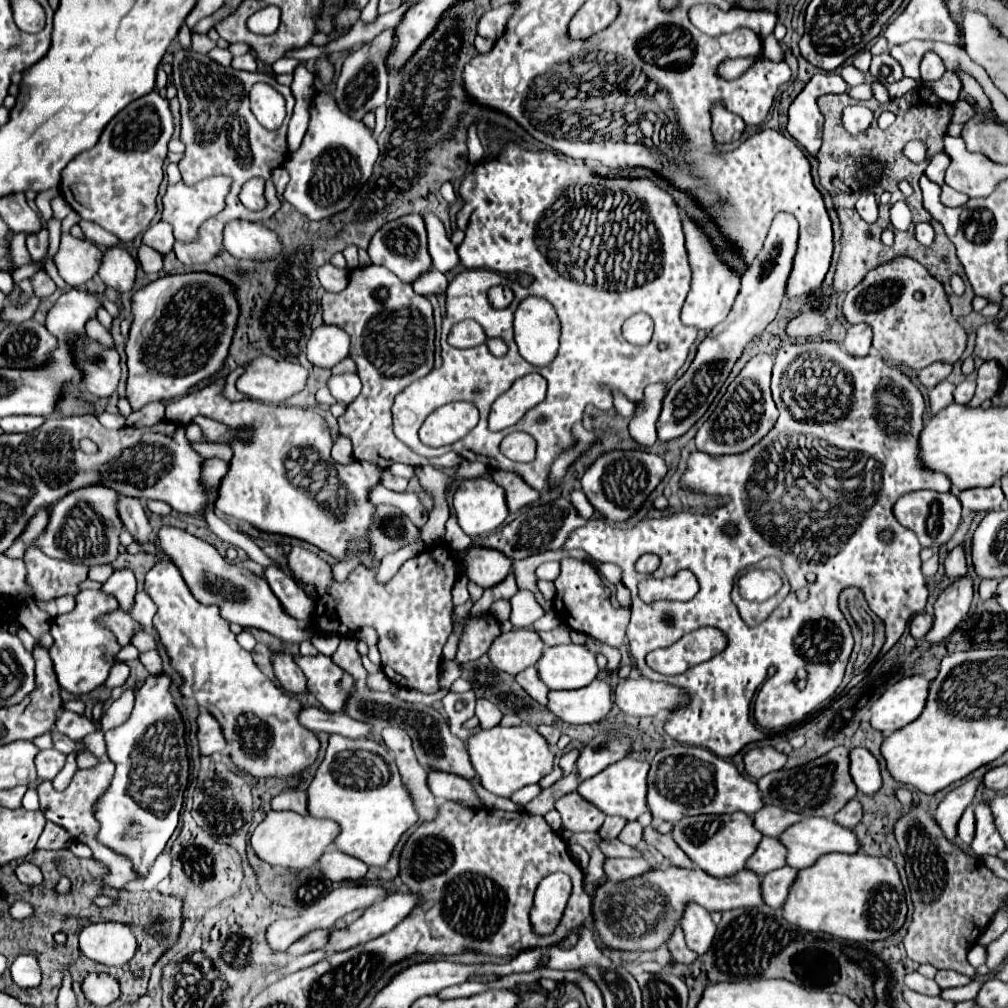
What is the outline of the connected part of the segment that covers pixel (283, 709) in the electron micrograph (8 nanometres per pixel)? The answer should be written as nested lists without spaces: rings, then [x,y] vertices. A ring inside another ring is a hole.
[[[161,560],[155,564],[147,576],[145,576],[145,592],[151,596],[151,600],[157,604],[157,614],[153,618],[153,626],[159,634],[159,642],[163,644],[171,668],[177,670],[183,678],[179,692],[183,698],[193,698],[199,706],[203,702],[213,704],[223,720],[223,736],[231,748],[231,762],[237,766],[239,772],[245,772],[253,778],[291,778],[295,774],[301,774],[309,766],[315,764],[319,754],[319,738],[315,732],[303,728],[299,724],[299,708],[301,702],[283,692],[275,686],[273,680],[269,680],[253,662],[251,654],[245,652],[237,640],[235,634],[229,630],[229,622],[219,616],[217,606],[203,606],[199,604],[193,594],[189,592],[187,584],[183,582],[179,570],[171,560]]]

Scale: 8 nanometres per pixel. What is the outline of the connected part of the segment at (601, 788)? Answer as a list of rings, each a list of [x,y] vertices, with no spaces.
[[[625,758],[625,760],[619,760],[619,762],[611,764],[603,772],[599,772],[599,776],[593,776],[591,780],[583,780],[579,784],[577,792],[585,800],[595,804],[599,810],[603,810],[605,814],[617,814],[617,816],[625,816],[629,820],[637,820],[647,810],[647,804],[645,804],[647,772],[649,772],[649,762],[635,760],[635,758]]]

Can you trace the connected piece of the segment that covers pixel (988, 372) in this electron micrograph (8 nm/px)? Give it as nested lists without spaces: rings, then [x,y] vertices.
[[[997,360],[983,362],[977,372],[979,372],[979,376],[977,376],[977,392],[975,392],[973,400],[969,402],[969,406],[979,406],[983,400],[993,398],[999,392],[1001,380],[1003,380],[1003,372],[1001,372]]]

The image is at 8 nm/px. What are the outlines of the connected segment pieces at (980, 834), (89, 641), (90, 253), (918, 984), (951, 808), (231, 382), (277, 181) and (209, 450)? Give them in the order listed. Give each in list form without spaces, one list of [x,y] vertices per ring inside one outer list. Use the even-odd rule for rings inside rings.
[[[981,804],[975,808],[975,818],[977,818],[977,832],[971,842],[971,850],[977,856],[985,856],[985,854],[997,856],[997,852],[1003,850],[1005,844],[1003,844],[999,832],[995,830],[993,816],[991,816],[991,810],[987,808],[987,804]]]
[[[83,590],[77,596],[77,606],[69,614],[51,620],[51,636],[55,642],[49,652],[57,674],[57,682],[65,692],[73,696],[83,696],[99,688],[107,680],[109,670],[115,664],[115,654],[121,646],[107,628],[97,624],[97,616],[115,608],[119,608],[115,596],[103,590]]]
[[[71,212],[61,226],[59,250],[53,256],[59,276],[69,286],[83,286],[93,274],[97,274],[103,252],[89,240],[79,240],[71,236],[71,226],[79,222],[79,216]]]
[[[911,972],[905,976],[905,986],[919,992],[919,994],[927,994],[927,996],[939,996],[941,988],[935,984],[935,980],[929,980],[917,972]]]
[[[977,778],[967,780],[965,784],[961,784],[961,786],[957,786],[955,790],[951,790],[951,792],[941,800],[941,804],[937,806],[937,810],[935,810],[935,814],[933,814],[933,820],[939,822],[939,828],[943,830],[943,834],[947,836],[947,840],[955,842],[957,822],[959,822],[961,814],[965,812],[965,808],[973,802],[979,784],[981,784],[981,782],[979,782]]]
[[[240,366],[236,371],[230,372],[226,378],[225,386],[223,389],[223,394],[230,401],[241,401],[246,398],[246,396],[240,393],[236,388],[236,381],[243,374],[245,366]]]
[[[275,168],[275,172],[271,174],[271,180],[273,180],[275,188],[277,188],[277,198],[283,202],[283,188],[285,188],[287,182],[289,182],[287,170],[285,170],[285,168]]]
[[[192,442],[192,448],[203,458],[218,457],[226,462],[230,462],[233,451],[225,444],[208,444]]]

